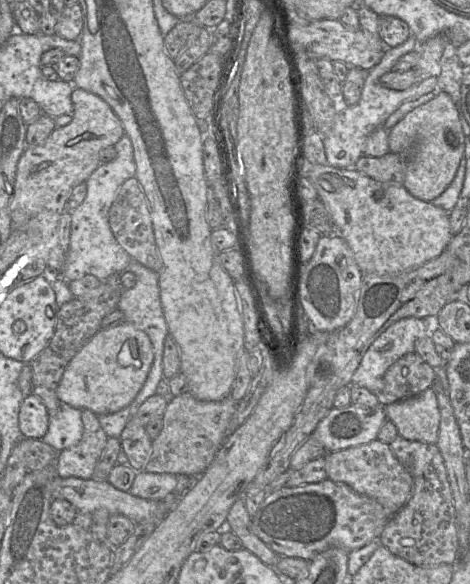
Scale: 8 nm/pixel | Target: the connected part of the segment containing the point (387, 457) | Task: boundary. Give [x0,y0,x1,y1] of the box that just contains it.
[325,439,414,517]

